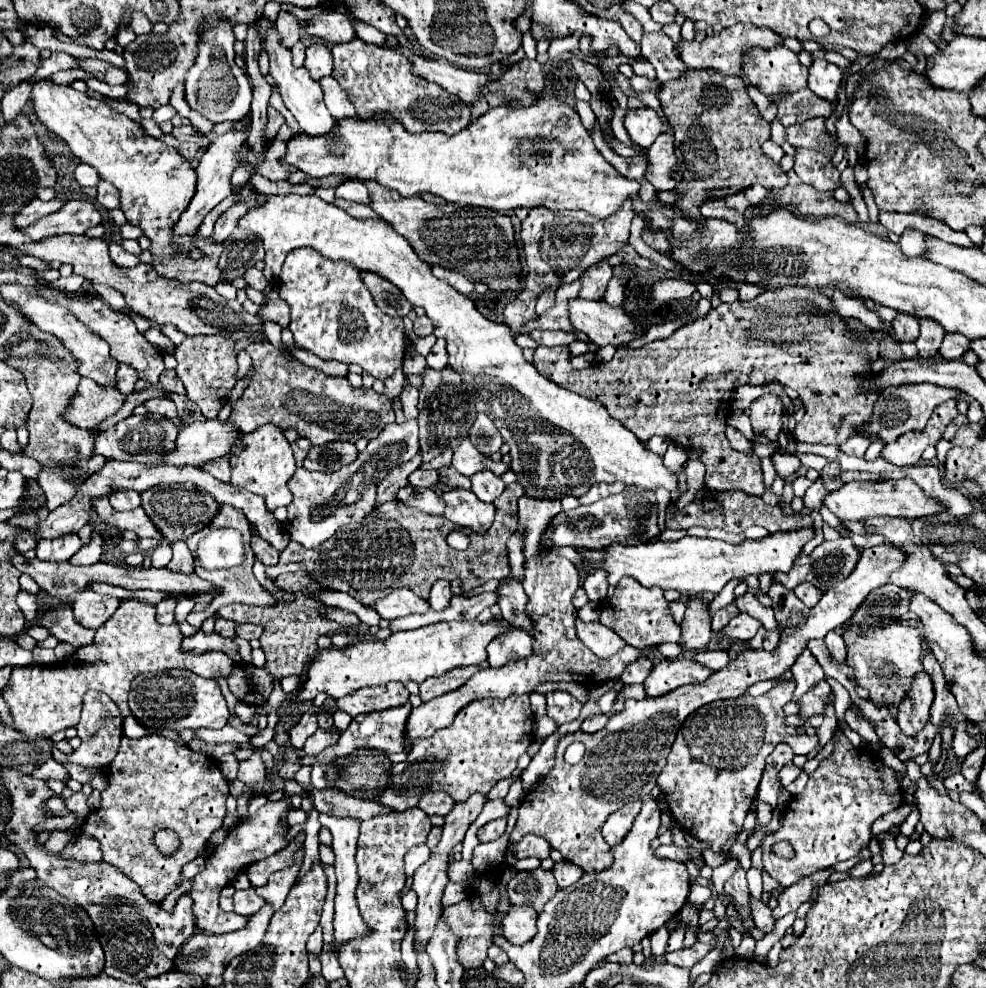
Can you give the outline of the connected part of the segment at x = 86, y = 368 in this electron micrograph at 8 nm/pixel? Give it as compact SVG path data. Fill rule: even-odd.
M4 285L2 287L2 297L10 303L10 301L16 301L20 307L22 307L22 315L26 319L30 319L36 327L40 327L42 331L46 333L52 333L56 335L70 351L72 351L72 357L80 359L80 375L82 377L90 377L94 379L96 383L100 385L106 385L106 387L114 387L114 373L116 373L116 367L118 367L118 361L110 357L110 347L104 339L100 339L98 335L94 335L92 331L88 331L80 321L76 321L76 317L64 309L64 307L58 307L50 301L46 301L42 295L36 295L36 293L30 293L26 291L24 287L20 285Z

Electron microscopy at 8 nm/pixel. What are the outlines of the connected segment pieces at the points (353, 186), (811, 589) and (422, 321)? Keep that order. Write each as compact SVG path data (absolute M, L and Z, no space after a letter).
M344 179L340 185L336 185L336 197L348 199L348 201L366 203L368 191L366 191L366 185L362 181L358 181L358 179Z
M800 583L796 589L794 589L794 595L806 605L806 607L814 607L818 601L820 601L820 591L814 587L814 585L810 585L810 583Z
M426 315L416 317L416 321L414 321L414 333L416 333L418 337L424 337L424 335L432 333L432 321L430 321Z

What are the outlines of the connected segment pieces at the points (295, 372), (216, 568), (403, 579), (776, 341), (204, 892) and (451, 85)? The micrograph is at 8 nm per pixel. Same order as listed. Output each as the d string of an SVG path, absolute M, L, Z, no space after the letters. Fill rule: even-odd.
M250 343L246 347L246 351L264 351L264 355L258 357L258 361L254 363L256 375L250 381L250 385L246 387L244 395L236 401L234 411L230 415L232 423L238 425L240 433L250 433L256 427L262 427L266 423L278 425L282 429L294 429L298 431L302 437L310 439L312 445L324 445L330 441L358 441L362 437L366 439L374 439L378 435L378 431L382 431L384 423L394 421L394 409L392 409L392 401L384 395L374 393L372 389L352 389L350 383L346 381L346 377L330 377L324 375L318 369L306 367L304 363L296 361L296 359L284 359L284 355L270 343Z
M220 505L210 525L186 539L188 549L194 555L196 575L222 589L218 601L212 601L206 609L192 611L187 616L186 621L194 625L196 629L201 628L204 620L217 612L220 605L228 605L228 603L248 603L248 605L260 605L260 607L274 605L274 597L266 593L266 589L254 577L255 554L250 547L250 533L252 533L250 523L248 519L244 519L244 513L240 509L234 509L230 505Z
M518 483L506 485L502 495L494 501L494 525L484 533L484 537L472 533L470 547L466 551L456 551L446 543L448 531L456 529L452 521L444 517L424 515L420 511L412 511L412 507L406 507L404 503L390 501L376 507L350 529L340 529L320 547L306 549L300 543L290 541L288 547L280 553L280 561L266 567L266 575L268 579L276 579L282 573L304 569L324 587L346 591L366 607L374 605L374 601L386 597L396 589L410 589L416 595L428 595L438 579L460 579L460 589L476 589L488 579L504 579L510 575L506 543L516 531L516 503L522 495L524 489Z
M782 287L766 291L752 301L742 303L720 303L712 307L704 317L686 323L668 339L652 341L640 349L618 347L610 363L592 365L592 369L576 371L570 365L568 347L538 347L534 351L534 367L548 379L560 383L562 387L596 401L604 401L604 407L614 419L620 419L630 431L634 431L642 441L648 441L652 435L668 437L674 445L690 451L700 449L700 461L706 465L706 487L714 491L742 491L748 495L762 495L762 469L756 455L740 455L732 451L724 431L726 417L730 413L730 393L742 383L762 385L764 381L780 381L786 387L792 387L800 393L806 415L792 431L796 441L804 443L844 443L856 433L858 427L864 427L872 419L872 409L878 395L860 395L856 383L864 371L872 371L868 365L868 355L860 347L852 347L858 341L842 319L834 313L830 299L824 293L806 287ZM792 295L796 295L796 339L792 339Z
M284 799L280 801L268 801L264 807L258 809L258 813L250 815L248 821L238 823L228 835L226 841L214 849L212 857L206 863L206 869L200 871L194 877L190 895L194 899L194 915L196 915L196 927L202 931L212 931L212 933L230 933L230 931L238 931L242 927L246 927L248 917L244 915L236 915L236 913L224 913L218 905L218 897L220 897L220 889L234 882L236 875L242 871L244 865L256 863L264 857L274 855L276 851L284 849L288 845L288 841L284 839L286 829L280 827L280 819L282 813L288 811L288 803Z
M404 51L408 59L414 63L416 75L442 85L448 93L456 95L464 103L476 103L482 97L482 87L488 83L488 75L464 67L456 67L448 61L434 61L422 55L412 55L412 51Z

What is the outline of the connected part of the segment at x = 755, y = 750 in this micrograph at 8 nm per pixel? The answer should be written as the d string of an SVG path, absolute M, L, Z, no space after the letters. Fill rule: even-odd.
M786 683L770 689L766 695L760 697L750 697L746 693L734 701L710 703L708 707L700 707L692 715L688 715L688 719L682 723L676 735L676 741L668 755L668 763L658 775L658 787L668 801L670 814L678 823L678 827L682 827L692 837L704 841L714 853L728 855L728 851L722 851L722 847L730 837L734 837L740 831L750 807L750 799L754 799L756 789L760 785L766 757L772 753L772 749L778 743L788 743L796 755L808 755L820 743L816 735L794 737L784 731L782 707L792 699L792 695L794 695L794 683Z

